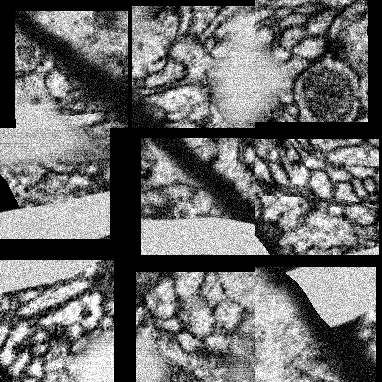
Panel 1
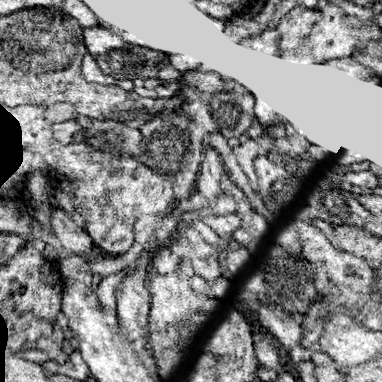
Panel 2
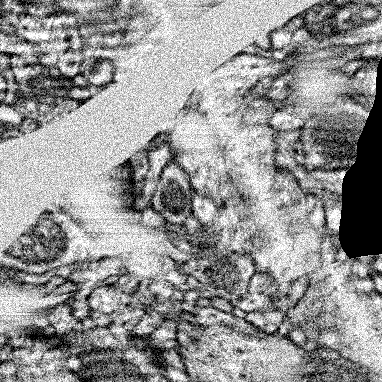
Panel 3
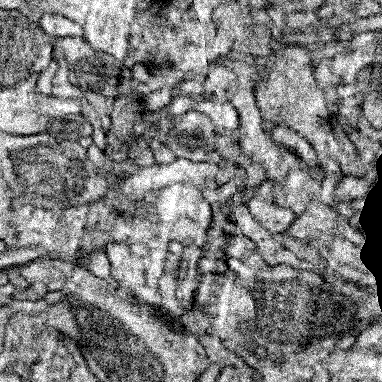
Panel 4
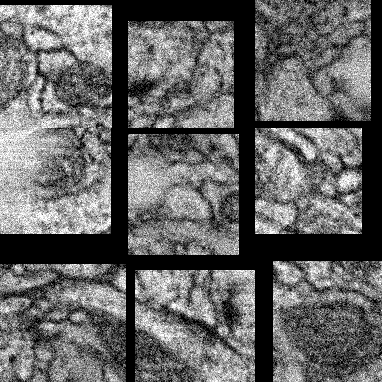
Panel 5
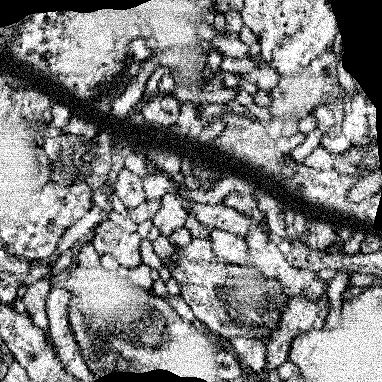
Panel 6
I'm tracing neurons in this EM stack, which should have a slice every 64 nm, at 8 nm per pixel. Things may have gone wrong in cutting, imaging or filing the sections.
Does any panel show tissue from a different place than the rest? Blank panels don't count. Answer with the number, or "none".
none

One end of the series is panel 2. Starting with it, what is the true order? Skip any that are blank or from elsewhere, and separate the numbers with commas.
2, 6, 5, 4, 1, 3

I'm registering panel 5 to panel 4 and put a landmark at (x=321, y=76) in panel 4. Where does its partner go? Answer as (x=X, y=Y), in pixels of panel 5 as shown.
(x=321, y=84)

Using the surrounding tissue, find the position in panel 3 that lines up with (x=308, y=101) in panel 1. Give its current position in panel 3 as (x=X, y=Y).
(x=321, y=141)

